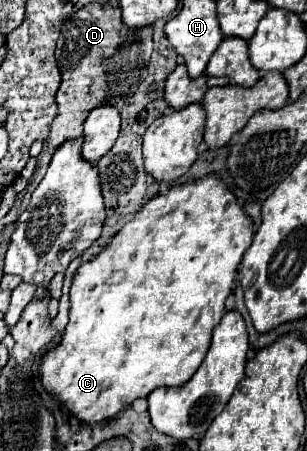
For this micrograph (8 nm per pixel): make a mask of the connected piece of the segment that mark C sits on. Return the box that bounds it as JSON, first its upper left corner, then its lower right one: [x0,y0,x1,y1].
[40,173,254,423]

